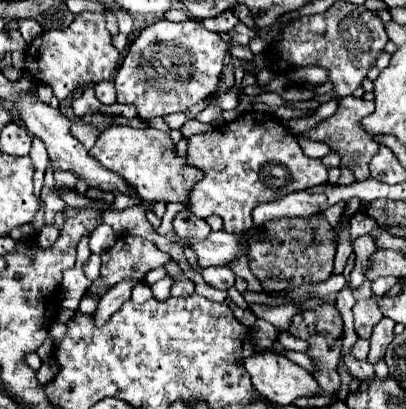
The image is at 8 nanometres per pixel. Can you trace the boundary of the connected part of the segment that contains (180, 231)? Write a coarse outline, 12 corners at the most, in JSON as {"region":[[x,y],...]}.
{"region":[[189,211],[173,219],[175,233],[183,241],[205,239],[211,227]]}

